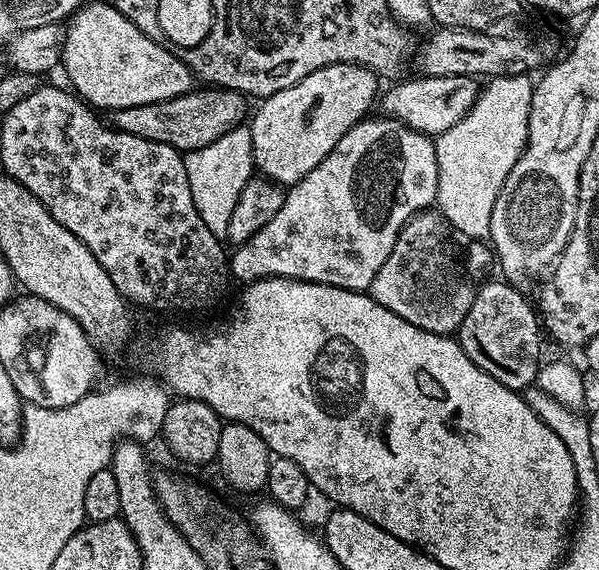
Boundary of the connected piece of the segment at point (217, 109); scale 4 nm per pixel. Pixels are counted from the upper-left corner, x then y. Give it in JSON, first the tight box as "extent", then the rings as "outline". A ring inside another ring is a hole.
{"extent":[109,87,249,151],"outline":[[[195,87],[190,93],[182,93],[173,99],[116,109],[110,114],[109,121],[116,129],[129,135],[141,135],[141,139],[160,141],[177,150],[190,151],[205,147],[213,143],[213,139],[221,139],[221,135],[230,129],[244,124],[249,117],[247,104],[248,98],[235,89]]]}

